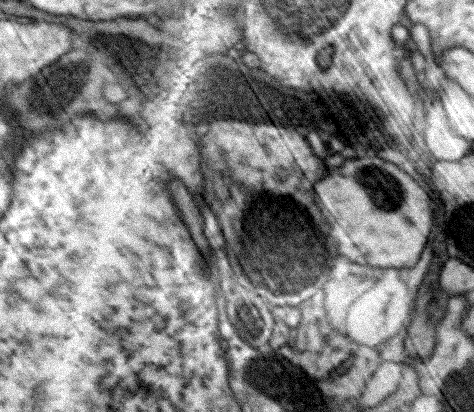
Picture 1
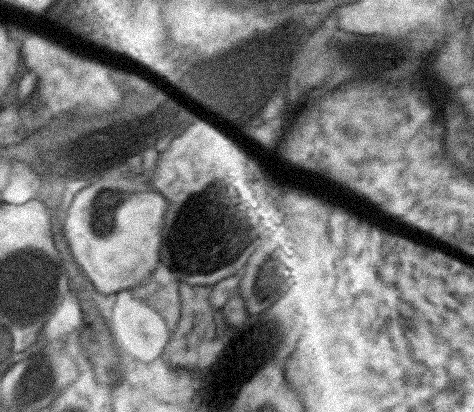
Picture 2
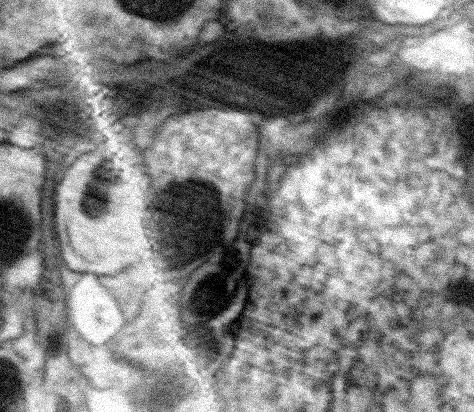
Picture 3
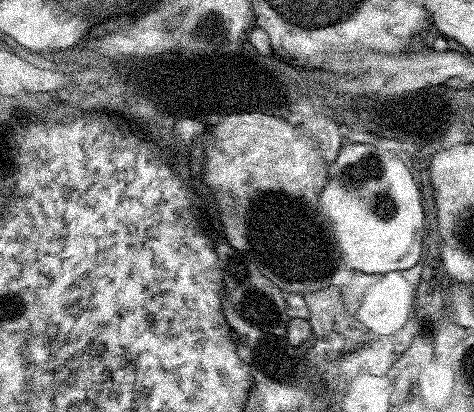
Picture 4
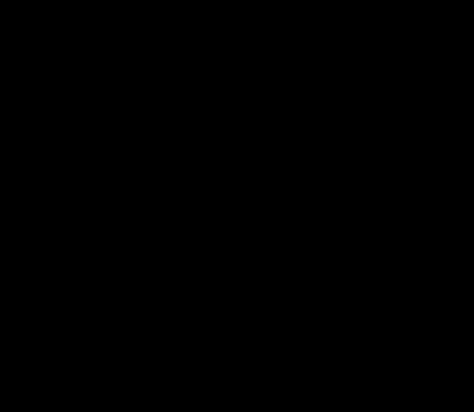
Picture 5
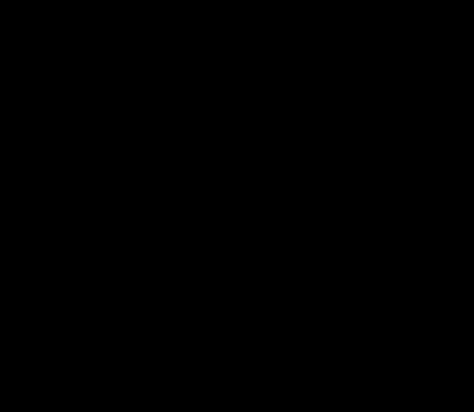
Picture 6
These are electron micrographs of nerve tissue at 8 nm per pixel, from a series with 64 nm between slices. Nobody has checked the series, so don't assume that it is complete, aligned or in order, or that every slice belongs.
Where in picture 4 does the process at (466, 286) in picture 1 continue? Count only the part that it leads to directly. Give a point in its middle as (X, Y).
(461, 268)

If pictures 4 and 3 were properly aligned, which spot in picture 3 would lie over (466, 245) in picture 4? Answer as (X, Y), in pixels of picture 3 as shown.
(17, 245)

